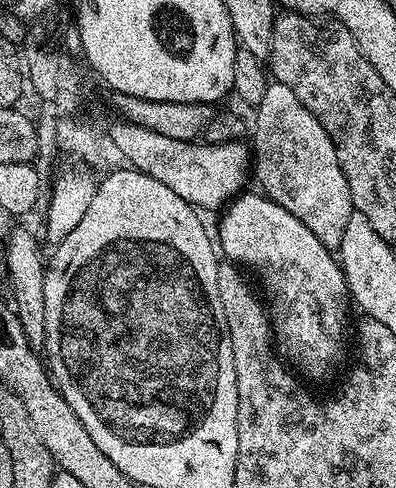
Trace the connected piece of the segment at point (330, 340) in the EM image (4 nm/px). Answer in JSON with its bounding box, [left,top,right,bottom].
[217,203,349,378]

